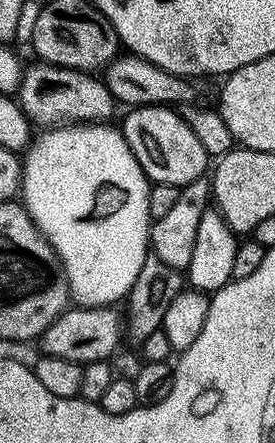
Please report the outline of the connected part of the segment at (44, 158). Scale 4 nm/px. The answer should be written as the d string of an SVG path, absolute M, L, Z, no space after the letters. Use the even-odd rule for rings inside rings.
M71 124L47 129L39 133L30 143L21 159L22 176L20 179L20 202L30 214L34 227L50 241L50 247L58 253L62 262L62 270L66 274L66 285L70 287L71 299L80 306L114 306L121 303L129 295L132 284L136 284L136 276L140 276L140 268L148 257L150 245L150 209L148 196L152 185L145 172L140 168L132 148L124 140L121 129L114 124Z

